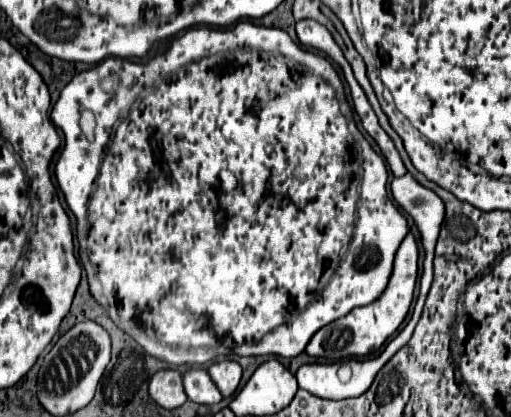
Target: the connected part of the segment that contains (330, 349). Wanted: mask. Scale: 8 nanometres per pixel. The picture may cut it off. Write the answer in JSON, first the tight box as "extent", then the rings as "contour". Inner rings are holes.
{"extent":[306,234,418,360],"contour":[[[408,234],[396,252],[394,272],[390,276],[390,284],[386,292],[374,304],[356,308],[342,320],[336,320],[334,324],[328,324],[326,328],[322,328],[322,332],[316,332],[314,340],[310,340],[310,344],[306,346],[306,352],[314,358],[326,358],[326,360],[362,358],[376,352],[404,322],[412,304],[416,276],[418,276],[418,246],[414,236]]]}

